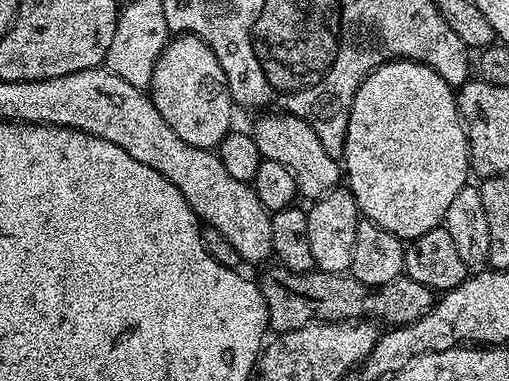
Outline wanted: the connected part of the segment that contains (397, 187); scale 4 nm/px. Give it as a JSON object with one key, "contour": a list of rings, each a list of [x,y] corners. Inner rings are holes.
{"contour":[[[386,61],[384,65],[379,65],[357,87],[357,95],[353,95],[353,103],[349,111],[349,123],[347,124],[347,134],[343,140],[343,156],[341,158],[342,168],[345,170],[345,185],[350,189],[353,199],[357,203],[360,214],[366,220],[372,221],[377,227],[389,231],[395,237],[409,242],[414,237],[425,235],[425,231],[433,231],[440,228],[447,220],[447,212],[453,204],[453,198],[457,191],[461,191],[464,185],[468,184],[471,173],[471,156],[467,146],[467,133],[463,129],[463,121],[459,117],[459,108],[455,102],[456,90],[437,71],[433,71],[429,66],[422,65],[420,61]]]}

